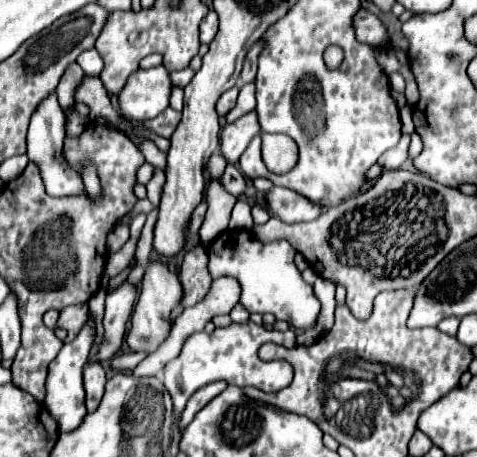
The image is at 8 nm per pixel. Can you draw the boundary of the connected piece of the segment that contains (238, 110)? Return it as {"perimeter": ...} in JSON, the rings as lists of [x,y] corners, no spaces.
{"perimeter":[[[246,83],[242,89],[240,89],[240,95],[238,95],[238,103],[236,107],[231,109],[226,115],[227,123],[232,123],[246,115],[248,111],[252,111],[256,107],[256,91],[254,91],[254,83]]]}

